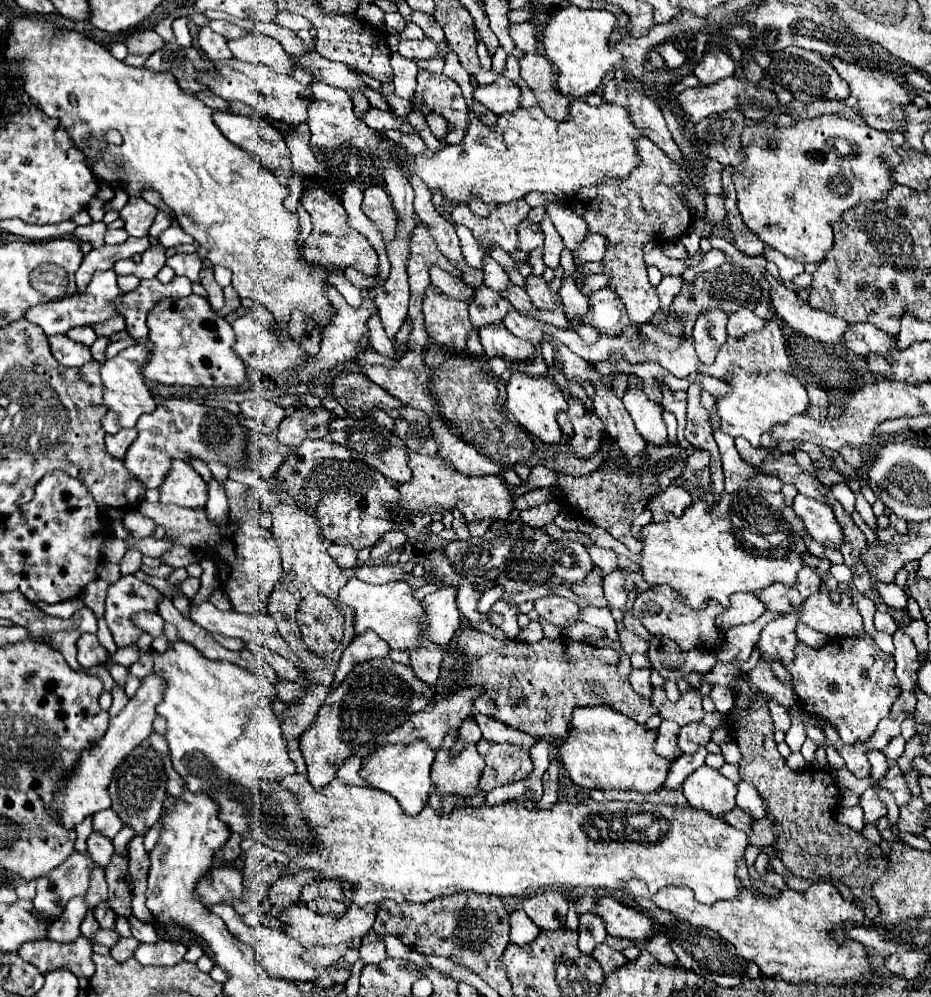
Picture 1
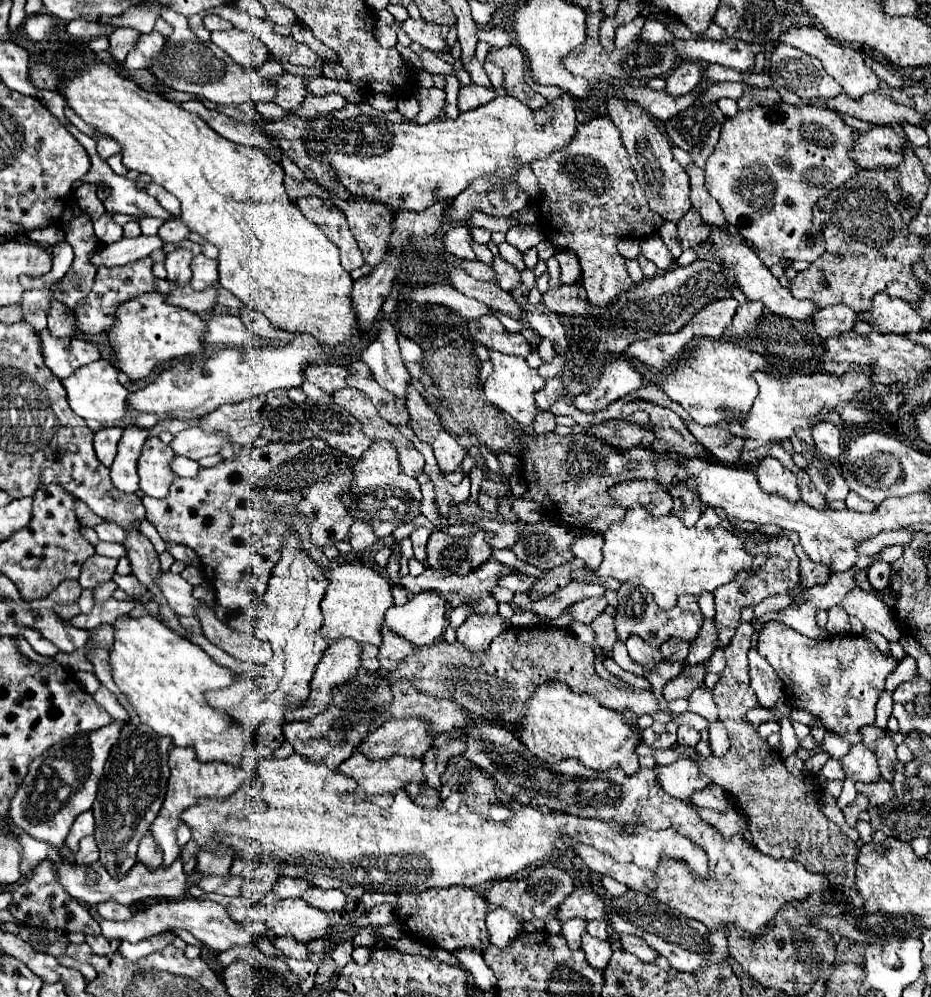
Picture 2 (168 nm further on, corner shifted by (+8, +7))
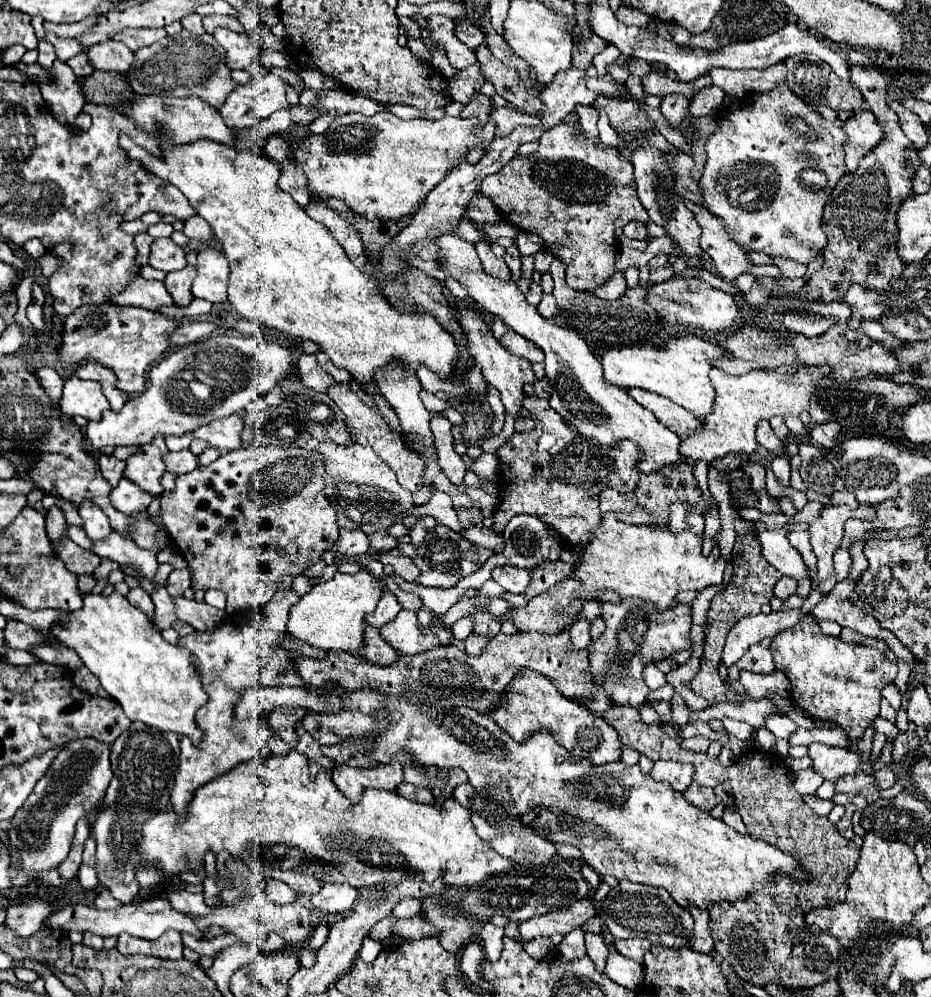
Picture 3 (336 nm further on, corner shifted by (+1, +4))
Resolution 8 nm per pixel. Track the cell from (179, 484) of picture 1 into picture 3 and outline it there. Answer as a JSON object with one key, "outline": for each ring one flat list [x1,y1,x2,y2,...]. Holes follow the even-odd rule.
{"outline":[[156,436,150,444,140,446,140,452,130,456,126,460,124,478,136,482,144,492,152,496,162,494,162,474,166,472,166,466,162,466,162,454,166,454,168,448,164,444,164,436]]}

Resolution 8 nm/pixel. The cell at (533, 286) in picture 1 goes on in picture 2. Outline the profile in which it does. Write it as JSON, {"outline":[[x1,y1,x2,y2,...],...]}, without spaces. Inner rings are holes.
{"outline":[[493,257,493,265,491,267,495,271,495,277,497,277,497,283,499,283,501,289,511,291,513,287,517,287,521,283,521,273,511,263,507,263,505,259]]}

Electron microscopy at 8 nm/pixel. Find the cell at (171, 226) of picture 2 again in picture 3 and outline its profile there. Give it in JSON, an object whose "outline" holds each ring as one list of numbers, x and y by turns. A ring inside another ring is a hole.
{"outline":[[192,216,190,220,186,220,182,232,184,232,188,238,200,238,200,240,206,240,206,242,208,242,210,238,214,238,208,222,206,222,204,218,200,218,200,216]]}

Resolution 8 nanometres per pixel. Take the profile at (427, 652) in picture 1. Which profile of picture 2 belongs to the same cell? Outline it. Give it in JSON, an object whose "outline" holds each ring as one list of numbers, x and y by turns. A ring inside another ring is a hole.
{"outline":[[385,625,381,627,381,637,383,637,383,643,379,645,377,659,385,671,393,671,407,655,411,655,411,651,415,651,411,643,405,643,405,639,399,639,399,635,395,635]]}

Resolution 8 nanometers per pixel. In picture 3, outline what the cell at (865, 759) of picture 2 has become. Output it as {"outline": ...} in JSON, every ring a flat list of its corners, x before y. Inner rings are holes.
{"outline":[[812,742,808,746,808,754,814,762,814,770,826,780,838,780,842,776,856,776,862,772,862,756,852,750]]}

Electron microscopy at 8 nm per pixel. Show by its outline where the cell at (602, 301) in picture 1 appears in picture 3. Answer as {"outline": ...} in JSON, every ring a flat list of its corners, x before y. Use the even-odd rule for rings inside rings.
{"outline":[[544,294,544,296,542,296,542,300,540,300,540,304,538,304,538,312,540,312,540,316,544,316,544,318,556,318,556,316,558,316,560,310,558,310,552,294]]}

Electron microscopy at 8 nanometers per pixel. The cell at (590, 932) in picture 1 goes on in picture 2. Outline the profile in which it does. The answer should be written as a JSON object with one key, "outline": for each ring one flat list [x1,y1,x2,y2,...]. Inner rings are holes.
{"outline":[[571,919,571,921,567,921,563,925,563,929,561,929,561,935,567,939,567,947,579,949,583,931,585,931,585,921,583,919]]}

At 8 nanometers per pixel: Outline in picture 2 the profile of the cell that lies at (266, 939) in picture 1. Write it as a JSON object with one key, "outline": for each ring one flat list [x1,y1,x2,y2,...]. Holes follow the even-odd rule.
{"outline":[[191,897,171,899,171,901,157,901,157,903,153,903,145,909,139,909,137,913,133,913,131,919,125,919,125,921,111,921,111,919,103,919,103,917,97,917,95,921,101,927,103,937,107,937,107,939,127,939,131,943,141,941,141,939,149,939,151,935,159,935,159,933,165,933,165,931,171,931,171,929,185,929,217,953,223,953,233,945,251,945,253,935,265,935,267,933,267,929,263,929,261,923,245,925,245,923,231,921,221,905,217,905,213,901,197,901,197,899,191,899]]}

